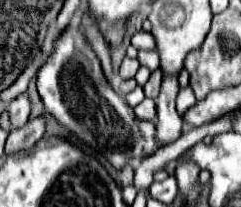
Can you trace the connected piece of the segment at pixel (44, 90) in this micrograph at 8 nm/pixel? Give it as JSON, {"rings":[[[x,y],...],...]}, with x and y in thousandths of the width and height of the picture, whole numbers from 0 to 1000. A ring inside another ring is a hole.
{"rings":[[[282,121],[249,159],[149,372],[158,459],[191,536],[216,546],[282,633],[432,739],[465,807],[506,816],[539,758],[589,768],[656,710],[639,671],[639,594],[573,585],[523,478],[456,420],[398,256],[324,130]]]}

